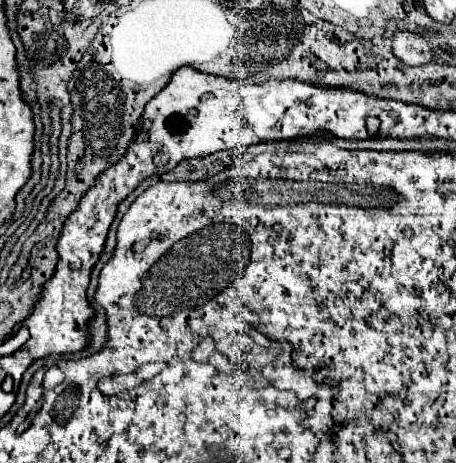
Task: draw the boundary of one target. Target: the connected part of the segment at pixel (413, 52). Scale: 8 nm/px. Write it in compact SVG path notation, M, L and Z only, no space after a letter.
M394 31L392 37L392 53L396 59L400 59L404 65L426 65L434 61L434 49L426 45L420 47L420 33L414 31Z

